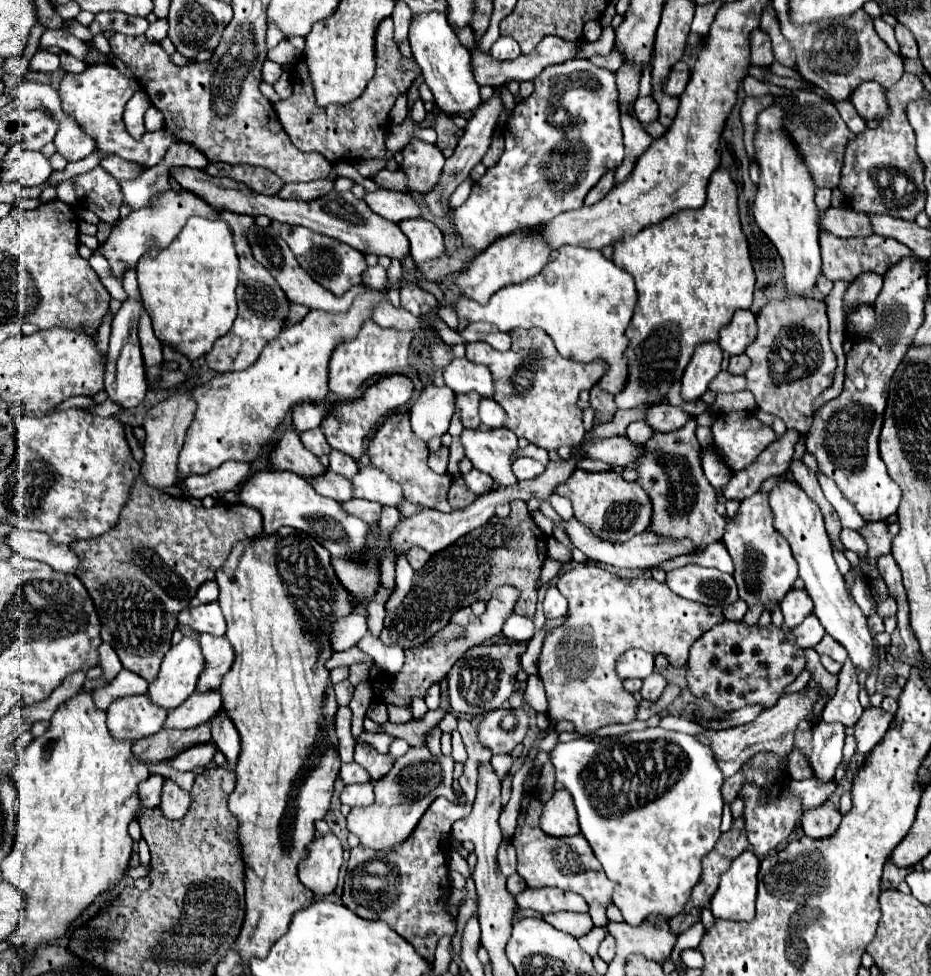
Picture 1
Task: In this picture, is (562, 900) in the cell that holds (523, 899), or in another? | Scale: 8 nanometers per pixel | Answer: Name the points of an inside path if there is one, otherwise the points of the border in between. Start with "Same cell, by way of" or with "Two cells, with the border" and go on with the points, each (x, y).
Same cell, by way of (549, 891)

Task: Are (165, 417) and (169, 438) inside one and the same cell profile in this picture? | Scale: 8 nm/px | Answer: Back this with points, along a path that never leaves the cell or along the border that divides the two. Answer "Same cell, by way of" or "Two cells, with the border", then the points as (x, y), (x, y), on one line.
Same cell, by way of (165, 428)

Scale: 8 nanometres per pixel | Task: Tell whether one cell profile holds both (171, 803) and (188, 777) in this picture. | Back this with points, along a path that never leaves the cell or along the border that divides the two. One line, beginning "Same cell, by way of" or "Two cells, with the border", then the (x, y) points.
Two cells, with the border (164, 778), (172, 779), (176, 784), (178, 784), (178, 786), (180, 786), (180, 788), (191, 791)

